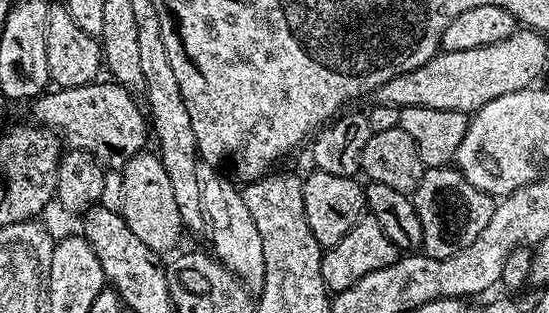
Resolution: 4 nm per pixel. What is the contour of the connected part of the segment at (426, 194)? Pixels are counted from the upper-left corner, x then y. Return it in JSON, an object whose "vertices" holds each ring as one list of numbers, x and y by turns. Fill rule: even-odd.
{"vertices":[[453,165,426,168,412,197,416,216,420,216,421,249,428,258,447,258,456,256,456,252,464,252,464,248,488,228,496,205,495,199,468,184,466,177]]}

